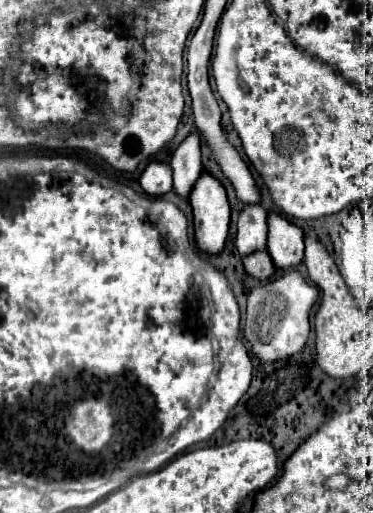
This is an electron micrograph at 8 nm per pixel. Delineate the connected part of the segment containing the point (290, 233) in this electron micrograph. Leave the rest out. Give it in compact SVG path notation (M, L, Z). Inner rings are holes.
M269 212L267 226L267 252L271 254L273 264L283 270L295 268L303 260L303 230L277 212Z

